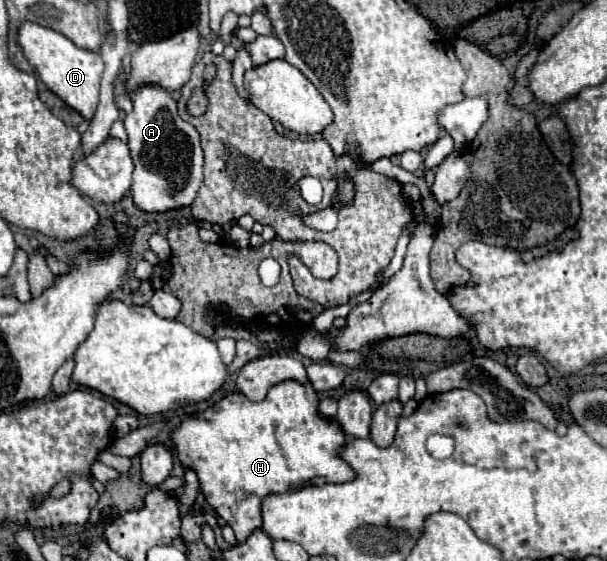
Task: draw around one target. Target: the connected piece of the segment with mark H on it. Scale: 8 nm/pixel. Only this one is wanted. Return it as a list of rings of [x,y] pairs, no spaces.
[[[282,381],[274,385],[268,391],[266,399],[260,403],[246,399],[242,393],[230,393],[200,415],[182,421],[170,433],[180,465],[184,469],[196,471],[204,499],[214,509],[214,513],[234,529],[238,543],[244,541],[244,537],[248,537],[252,529],[260,529],[260,501],[268,493],[300,489],[304,487],[304,483],[326,485],[354,479],[354,471],[346,461],[338,457],[338,449],[344,445],[344,433],[340,433],[336,421],[326,421],[324,417],[320,417],[316,413],[316,405],[318,393],[310,383],[302,385],[298,381]]]

